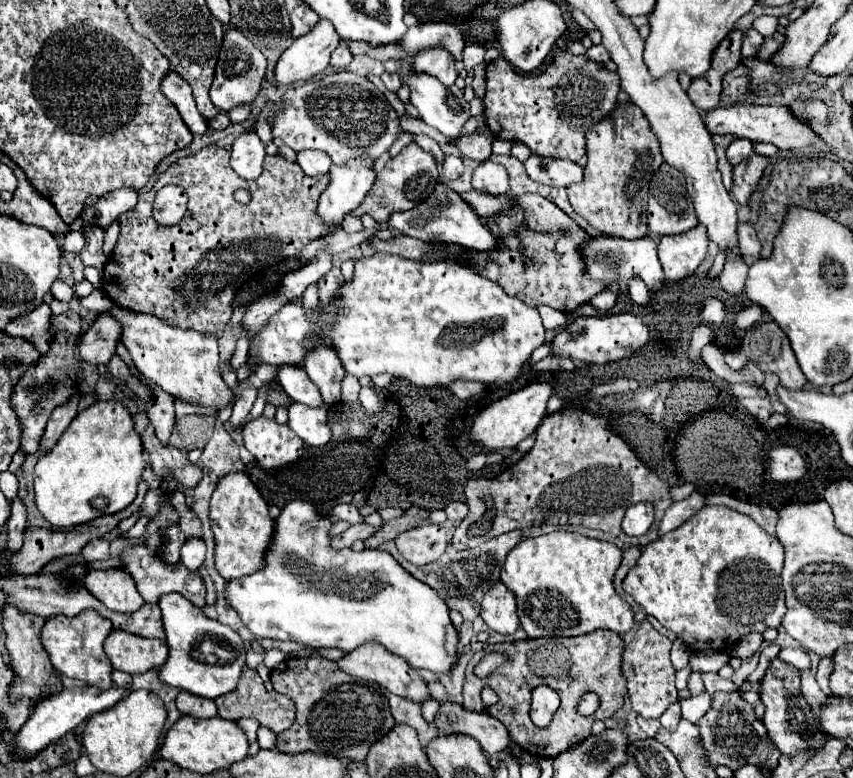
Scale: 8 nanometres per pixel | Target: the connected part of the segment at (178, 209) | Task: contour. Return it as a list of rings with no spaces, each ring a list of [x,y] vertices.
[[[162,187],[154,201],[154,219],[162,225],[174,225],[184,217],[188,197],[182,187]]]

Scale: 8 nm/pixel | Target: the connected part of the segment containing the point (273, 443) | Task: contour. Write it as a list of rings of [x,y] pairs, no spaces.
[[[260,415],[242,427],[244,447],[256,457],[262,469],[278,469],[304,453],[302,439],[288,427]]]

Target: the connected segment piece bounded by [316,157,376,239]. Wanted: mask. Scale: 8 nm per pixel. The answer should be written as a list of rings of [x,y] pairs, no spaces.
[[[352,159],[344,167],[330,167],[330,185],[320,195],[318,201],[318,217],[328,227],[328,235],[322,239],[334,235],[338,229],[342,229],[342,221],[348,213],[352,213],[366,193],[370,191],[376,175],[372,171],[370,159]]]

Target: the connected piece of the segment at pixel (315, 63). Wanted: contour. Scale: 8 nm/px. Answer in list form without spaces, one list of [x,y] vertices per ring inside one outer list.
[[[322,19],[312,31],[294,39],[294,43],[280,55],[274,69],[276,87],[302,85],[316,79],[330,63],[330,53],[338,47],[340,37],[332,23]]]

